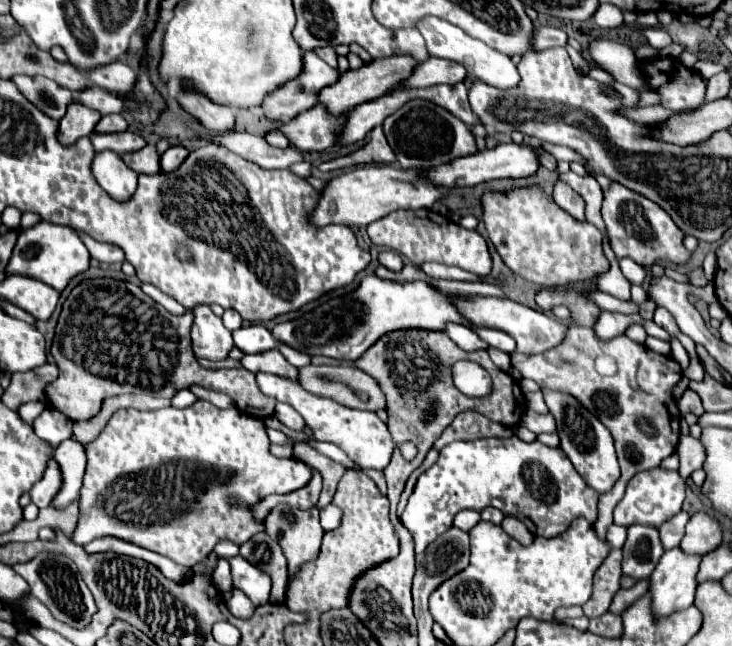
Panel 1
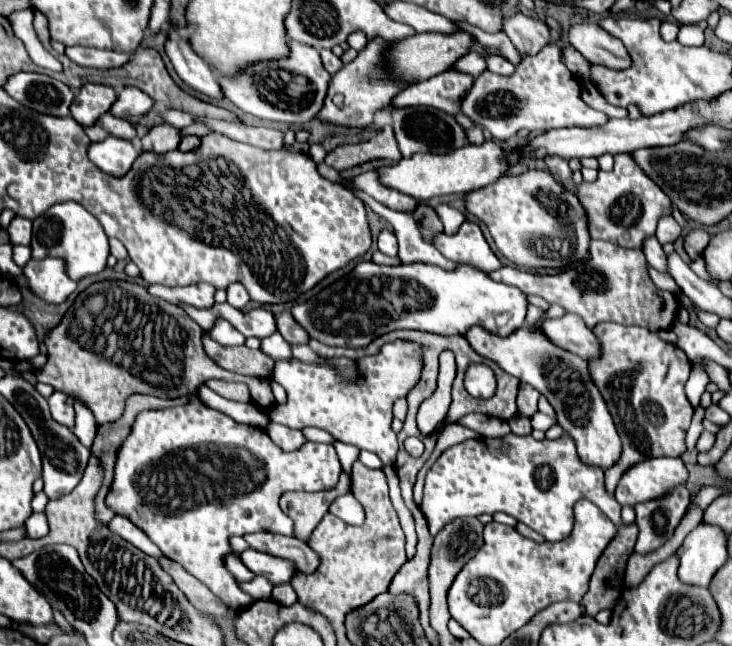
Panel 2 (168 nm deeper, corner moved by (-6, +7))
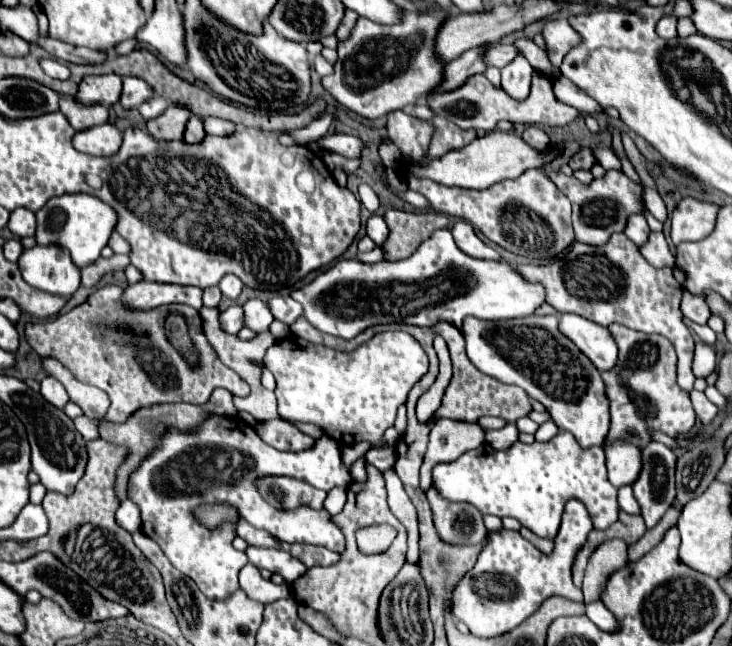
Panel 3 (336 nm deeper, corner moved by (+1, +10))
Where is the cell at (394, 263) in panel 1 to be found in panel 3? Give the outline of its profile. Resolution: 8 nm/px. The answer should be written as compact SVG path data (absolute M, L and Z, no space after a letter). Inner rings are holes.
M372 215L366 223L366 231L368 231L368 237L376 243L376 245L382 245L388 237L388 225L386 221L380 217L380 215Z

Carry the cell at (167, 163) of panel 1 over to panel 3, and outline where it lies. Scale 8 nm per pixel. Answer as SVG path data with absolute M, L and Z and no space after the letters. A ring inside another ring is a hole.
M192 115L188 125L186 125L186 131L184 131L184 141L186 143L200 143L204 139L204 127L202 127L202 119Z

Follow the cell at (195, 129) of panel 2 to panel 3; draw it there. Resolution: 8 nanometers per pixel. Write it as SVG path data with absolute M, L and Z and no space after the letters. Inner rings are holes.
M206 117L204 119L204 131L208 135L230 135L230 133L236 131L236 125L232 121L226 121L226 119Z

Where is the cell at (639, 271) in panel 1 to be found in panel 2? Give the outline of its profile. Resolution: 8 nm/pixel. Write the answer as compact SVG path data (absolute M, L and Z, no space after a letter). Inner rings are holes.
M649 267L649 275L657 288L667 290L672 293L677 293L675 291L681 292L679 287L677 288L676 282L673 280L673 278L671 278L668 273L660 273L654 268Z

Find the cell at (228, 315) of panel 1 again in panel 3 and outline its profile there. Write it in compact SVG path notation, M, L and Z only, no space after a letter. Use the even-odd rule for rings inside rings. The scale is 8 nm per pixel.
M224 275L224 277L222 277L222 281L218 283L218 287L220 287L222 295L230 297L232 301L236 301L236 299L238 299L238 295L242 293L242 289L244 289L242 281L240 281L236 275Z

